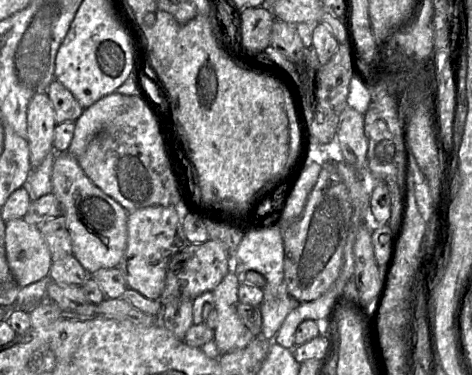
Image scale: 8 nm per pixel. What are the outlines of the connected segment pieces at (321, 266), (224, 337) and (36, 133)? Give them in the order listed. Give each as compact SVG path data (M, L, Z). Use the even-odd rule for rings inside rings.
M324 161L302 215L283 230L284 281L287 293L298 302L310 302L327 292L336 281L343 261L349 231L358 231L361 221L336 165Z
M229 271L212 290L214 307L217 311L213 340L220 355L243 349L255 339L237 312L238 287L241 282L242 277Z
M46 93L35 94L27 109L27 141L31 171L37 168L48 153L54 151L55 112Z

